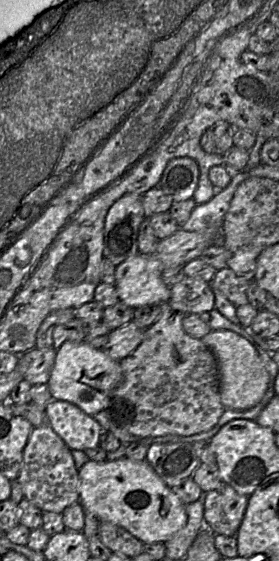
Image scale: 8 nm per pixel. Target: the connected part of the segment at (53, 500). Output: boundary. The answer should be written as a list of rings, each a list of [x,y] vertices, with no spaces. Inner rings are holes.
[[[49,425],[32,430],[23,453],[23,462],[17,476],[24,499],[44,512],[62,513],[68,506],[79,502],[79,470],[71,449]]]

